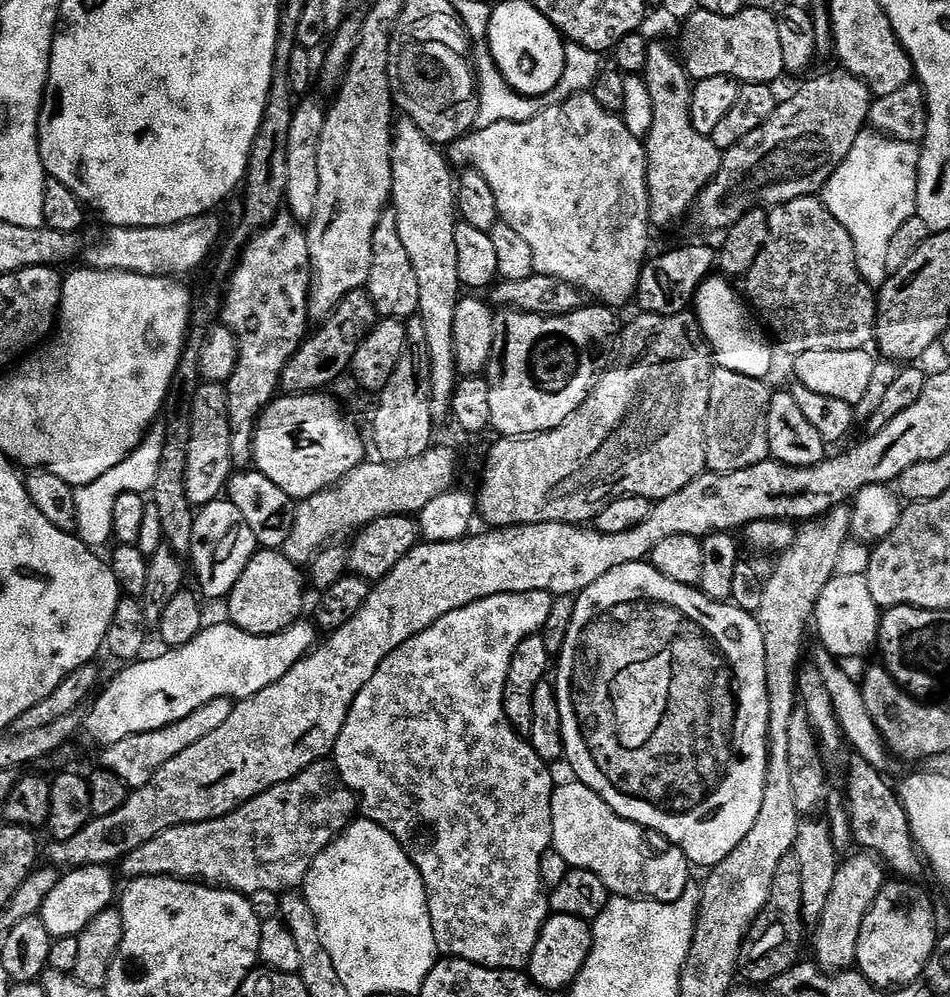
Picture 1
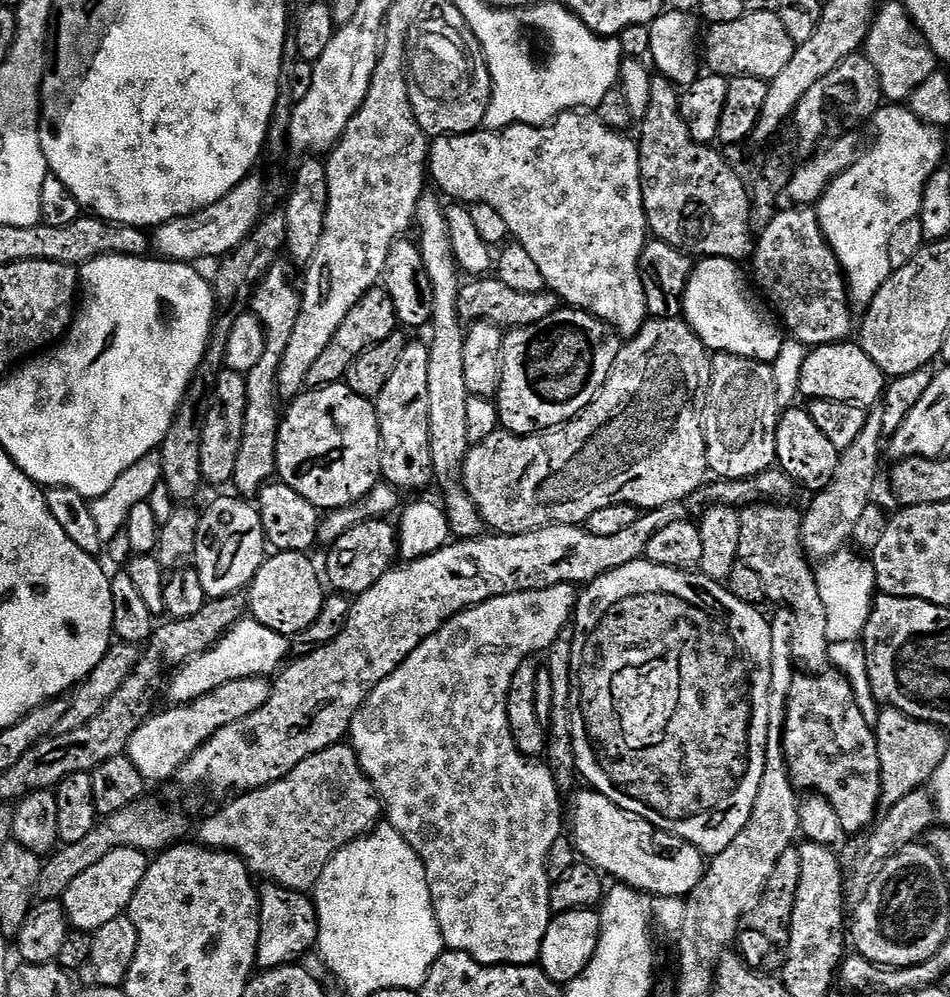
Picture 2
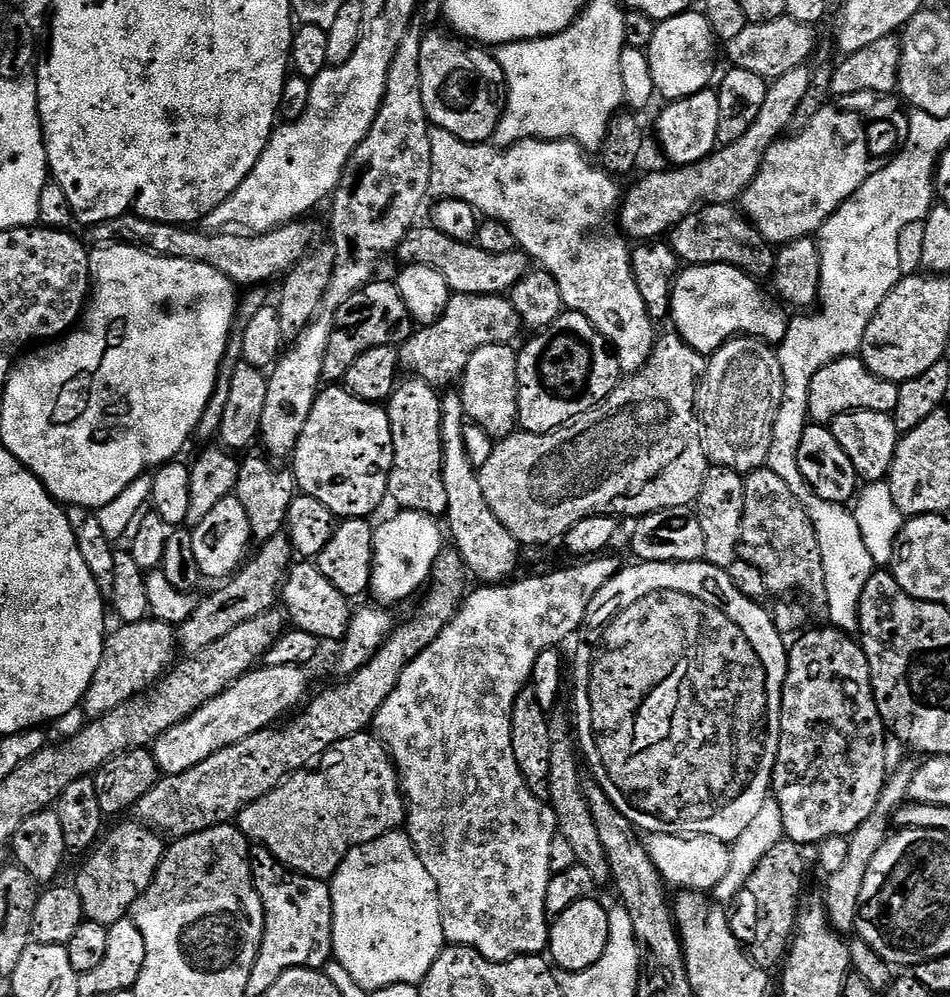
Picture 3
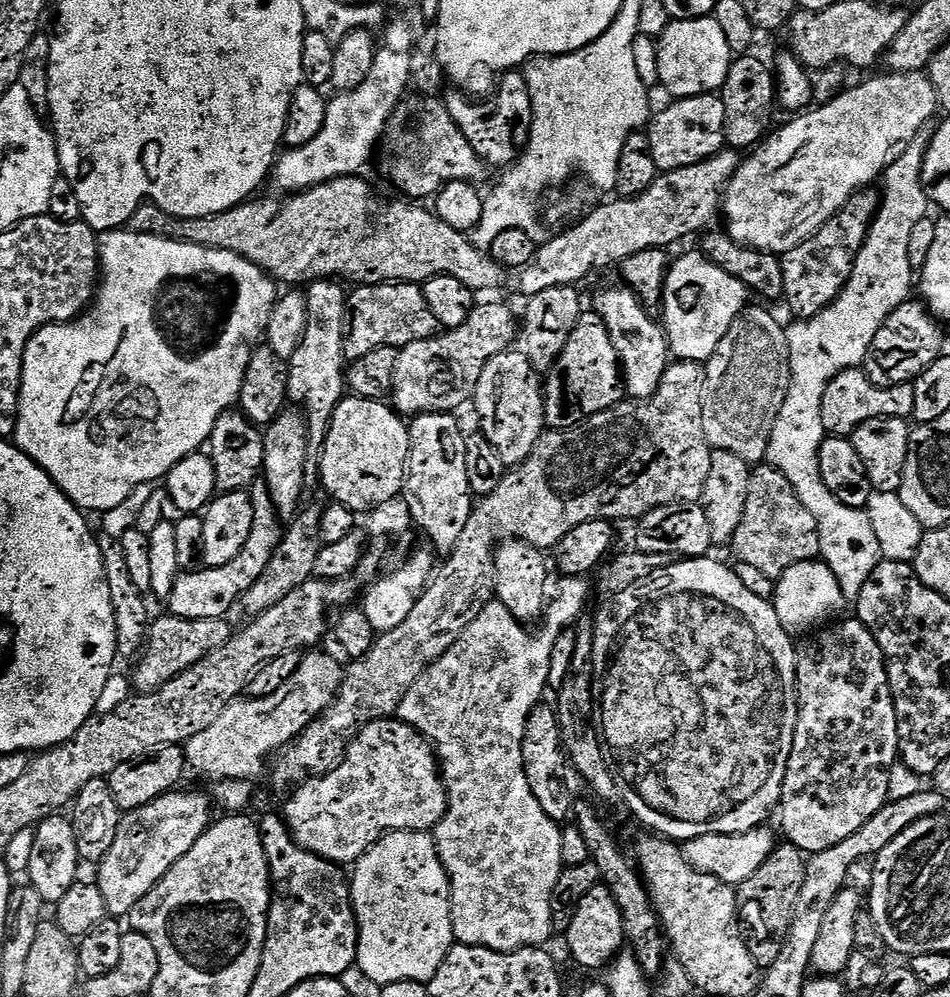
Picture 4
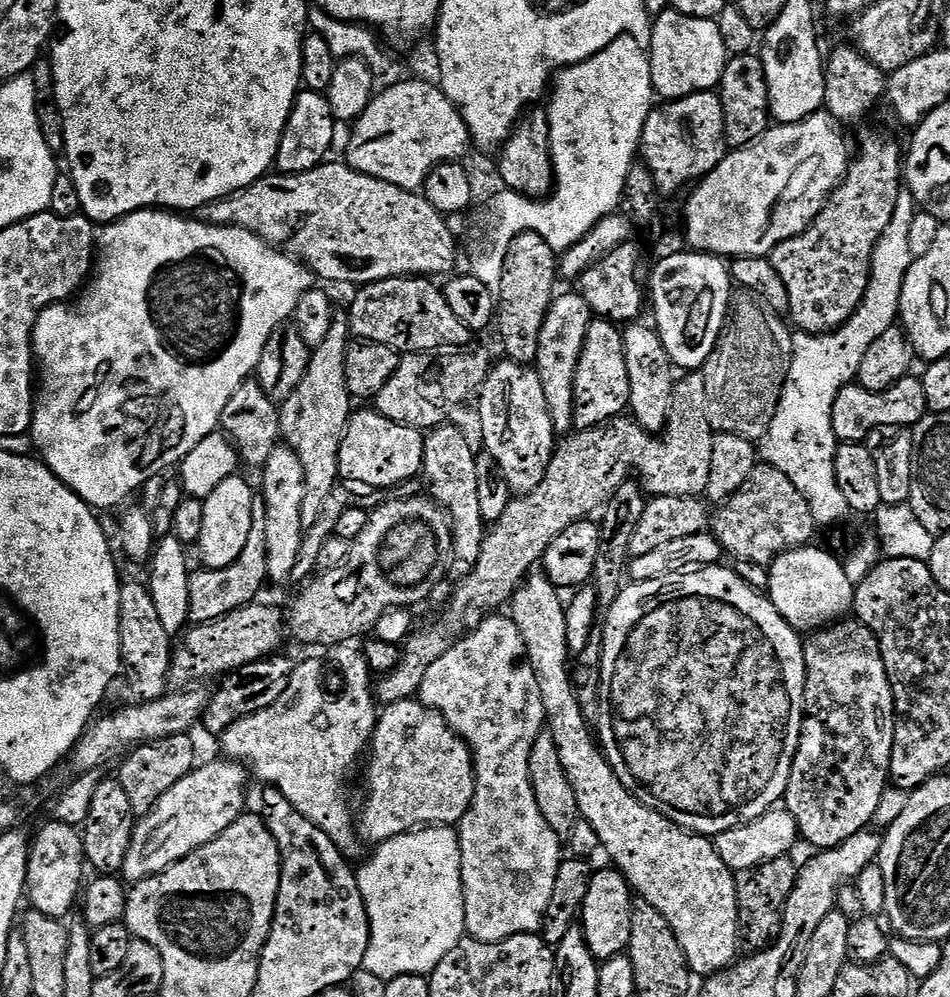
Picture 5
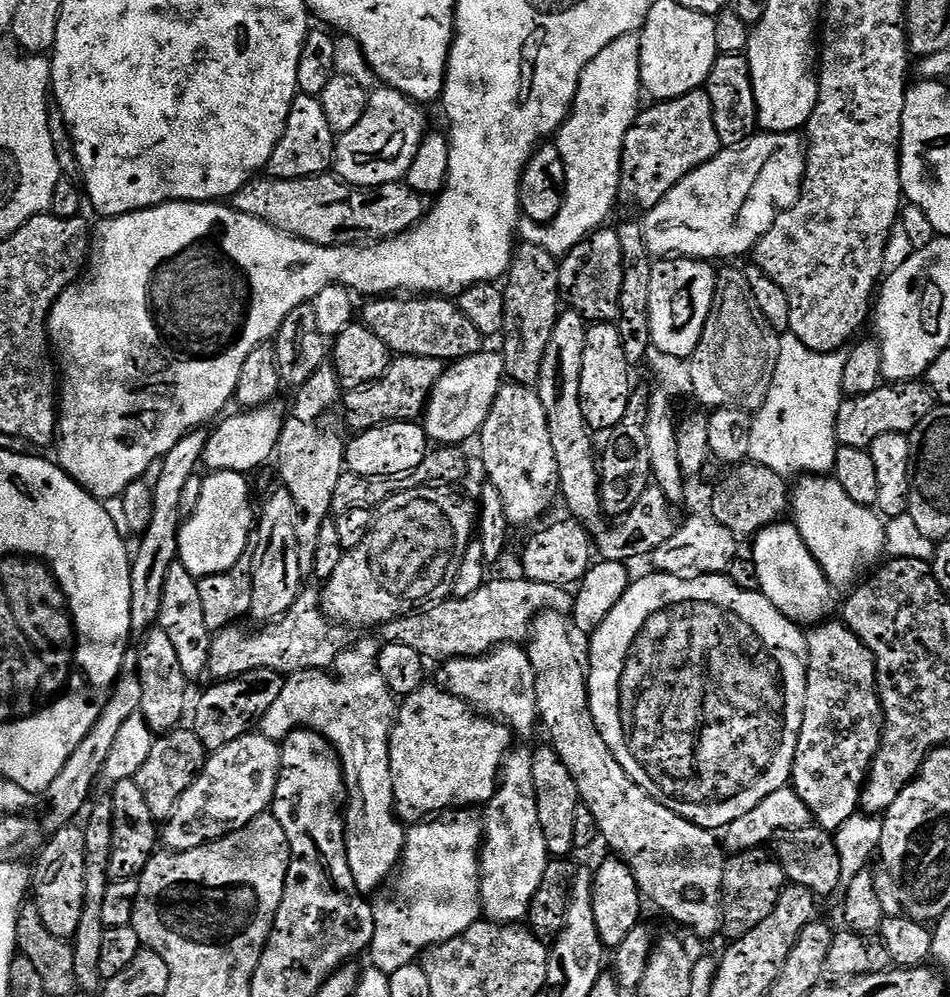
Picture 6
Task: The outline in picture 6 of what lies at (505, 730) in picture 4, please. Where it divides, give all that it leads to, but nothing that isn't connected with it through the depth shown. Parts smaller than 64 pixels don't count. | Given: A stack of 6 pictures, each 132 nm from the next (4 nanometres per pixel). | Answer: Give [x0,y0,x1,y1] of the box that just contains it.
[443,644,550,924]

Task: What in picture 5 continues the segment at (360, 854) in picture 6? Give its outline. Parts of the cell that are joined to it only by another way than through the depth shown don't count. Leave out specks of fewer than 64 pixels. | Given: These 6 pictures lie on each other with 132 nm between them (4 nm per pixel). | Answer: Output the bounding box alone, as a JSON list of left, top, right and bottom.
[219,640,378,858]

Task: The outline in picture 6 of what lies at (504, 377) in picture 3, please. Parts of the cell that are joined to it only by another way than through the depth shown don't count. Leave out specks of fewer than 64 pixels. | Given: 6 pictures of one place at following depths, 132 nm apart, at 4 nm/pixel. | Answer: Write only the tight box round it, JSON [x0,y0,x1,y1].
[478,382,560,526]

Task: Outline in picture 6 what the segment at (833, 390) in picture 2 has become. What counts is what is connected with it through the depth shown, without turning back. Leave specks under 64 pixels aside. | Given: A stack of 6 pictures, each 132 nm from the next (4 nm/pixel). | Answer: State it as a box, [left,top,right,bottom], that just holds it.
[836,380,934,449]

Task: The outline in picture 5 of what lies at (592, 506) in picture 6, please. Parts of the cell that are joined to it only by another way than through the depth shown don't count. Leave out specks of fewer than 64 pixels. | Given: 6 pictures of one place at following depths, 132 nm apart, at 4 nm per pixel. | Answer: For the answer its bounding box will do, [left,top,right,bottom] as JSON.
[534,291,594,433]

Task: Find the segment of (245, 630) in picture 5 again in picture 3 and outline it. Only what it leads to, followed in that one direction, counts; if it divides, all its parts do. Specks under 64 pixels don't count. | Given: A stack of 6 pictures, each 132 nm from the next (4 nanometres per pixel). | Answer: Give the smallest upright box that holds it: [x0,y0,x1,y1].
[82,618,177,719]

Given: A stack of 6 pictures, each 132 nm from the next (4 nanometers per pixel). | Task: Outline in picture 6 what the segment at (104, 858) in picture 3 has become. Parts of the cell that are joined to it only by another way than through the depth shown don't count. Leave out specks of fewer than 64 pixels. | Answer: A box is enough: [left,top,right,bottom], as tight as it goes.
[162,734,280,852]

